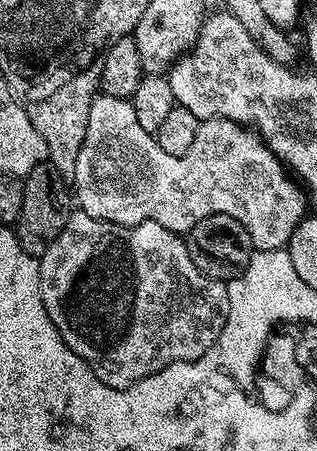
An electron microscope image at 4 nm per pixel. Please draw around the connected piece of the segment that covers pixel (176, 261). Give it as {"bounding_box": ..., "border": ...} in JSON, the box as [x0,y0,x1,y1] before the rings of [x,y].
{"bounding_box":[38,210,229,389],"border":[[[76,210],[65,221],[65,229],[45,249],[43,255],[38,256],[39,260],[39,284],[41,285],[41,301],[45,305],[45,313],[49,313],[49,321],[61,333],[61,337],[91,366],[91,372],[97,378],[110,387],[122,389],[132,387],[137,381],[141,381],[150,375],[156,375],[161,369],[165,369],[174,363],[192,363],[195,359],[200,359],[208,349],[217,341],[217,337],[223,332],[223,326],[229,313],[229,297],[227,296],[227,283],[222,279],[210,279],[208,275],[203,275],[193,265],[193,257],[189,257],[189,249],[186,242],[176,232],[166,231],[159,227],[157,221],[145,221],[141,225],[132,227],[122,227],[116,223],[106,223],[97,217],[89,217],[81,210]]]}

